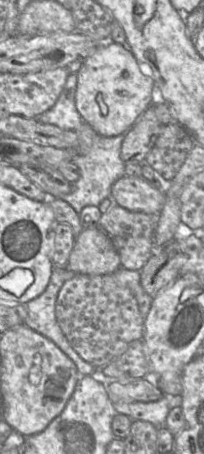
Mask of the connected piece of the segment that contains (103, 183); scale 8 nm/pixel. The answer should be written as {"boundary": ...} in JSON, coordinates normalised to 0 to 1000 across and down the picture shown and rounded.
{"boundary":[[[466,291],[480,306],[417,339],[368,339],[353,355],[382,366],[387,394],[353,407],[353,419],[304,438],[392,469],[431,452],[485,454],[495,443],[544,432],[554,403],[613,385],[613,361],[593,350],[593,324],[623,291],[554,302],[510,302]]]}

